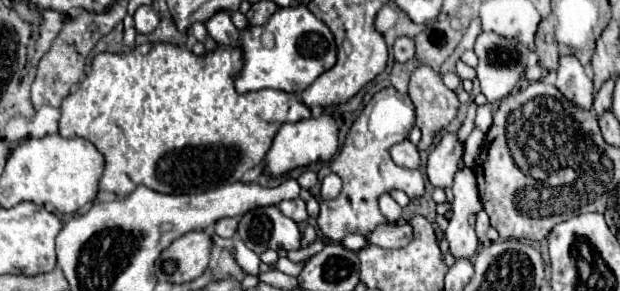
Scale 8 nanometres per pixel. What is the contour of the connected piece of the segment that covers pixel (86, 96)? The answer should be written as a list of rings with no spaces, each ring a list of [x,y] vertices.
[[[168,42],[140,44],[128,54],[100,52],[92,60],[88,76],[80,82],[76,94],[64,98],[60,110],[60,134],[64,138],[88,138],[106,160],[100,180],[100,190],[112,190],[118,196],[128,196],[136,186],[144,184],[164,194],[194,194],[220,184],[238,182],[242,174],[264,160],[272,146],[278,128],[284,122],[298,122],[310,116],[294,94],[282,90],[258,90],[240,94],[234,88],[234,78],[244,66],[240,46],[222,46],[196,56],[186,46]]]

